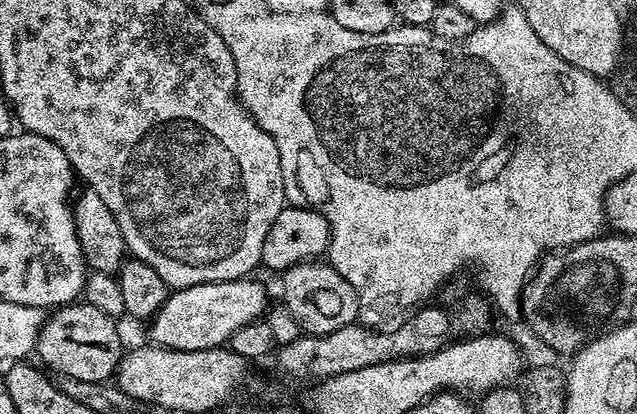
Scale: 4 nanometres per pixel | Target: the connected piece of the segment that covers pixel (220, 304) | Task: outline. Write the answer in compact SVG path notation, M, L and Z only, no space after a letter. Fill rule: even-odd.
M254 278L207 282L170 291L167 302L153 315L149 336L158 348L171 350L211 350L228 345L229 339L243 326L262 319L271 301L265 288Z

